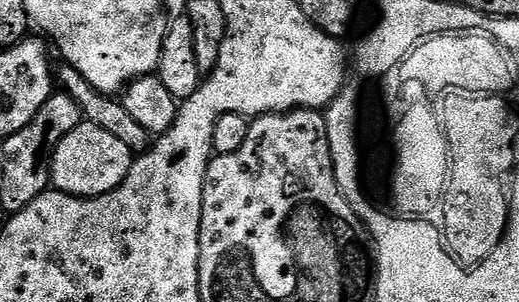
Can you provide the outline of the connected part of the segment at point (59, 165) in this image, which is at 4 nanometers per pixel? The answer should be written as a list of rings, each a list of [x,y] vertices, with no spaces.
[[[83,121],[64,140],[60,140],[50,160],[49,181],[55,191],[63,194],[74,194],[78,198],[98,198],[101,194],[112,192],[128,176],[135,155],[128,144],[116,140],[112,132],[104,132],[96,124]]]

